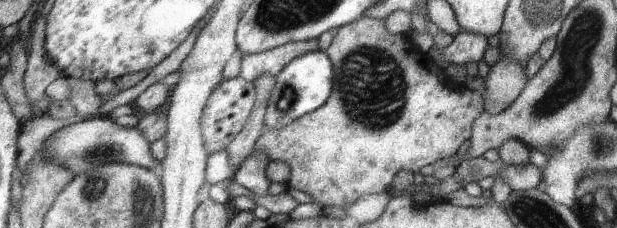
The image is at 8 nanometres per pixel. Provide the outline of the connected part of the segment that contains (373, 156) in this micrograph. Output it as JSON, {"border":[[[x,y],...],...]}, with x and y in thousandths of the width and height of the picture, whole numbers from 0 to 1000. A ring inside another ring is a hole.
{"border":[[[585,70],[582,88],[575,96],[559,105],[556,118],[549,118],[546,149],[540,167],[533,211],[528,224],[536,250],[543,316],[543,377],[536,430],[524,469],[517,469],[512,487],[499,491],[498,504],[488,509],[480,539],[465,544],[462,561],[452,561],[452,570],[442,570],[431,561],[428,583],[417,605],[413,623],[413,649],[405,675],[417,675],[417,667],[426,667],[433,675],[441,706],[464,711],[472,737],[472,772],[465,798],[468,825],[480,825],[501,851],[506,868],[506,886],[525,904],[549,904],[549,912],[562,912],[569,895],[575,895],[580,868],[585,868],[588,851],[608,851],[624,833],[637,772],[647,754],[647,746],[665,746],[666,754],[692,754],[695,732],[700,728],[708,702],[716,693],[728,697],[741,658],[744,640],[757,614],[765,605],[765,575],[771,526],[778,518],[780,491],[784,487],[784,425],[776,412],[775,399],[760,390],[757,382],[747,386],[734,360],[728,360],[721,342],[721,325],[708,316],[708,289],[699,272],[699,254],[689,237],[682,237],[655,149],[634,149],[627,123],[624,123],[624,96],[621,83],[614,88],[596,70]]]}

